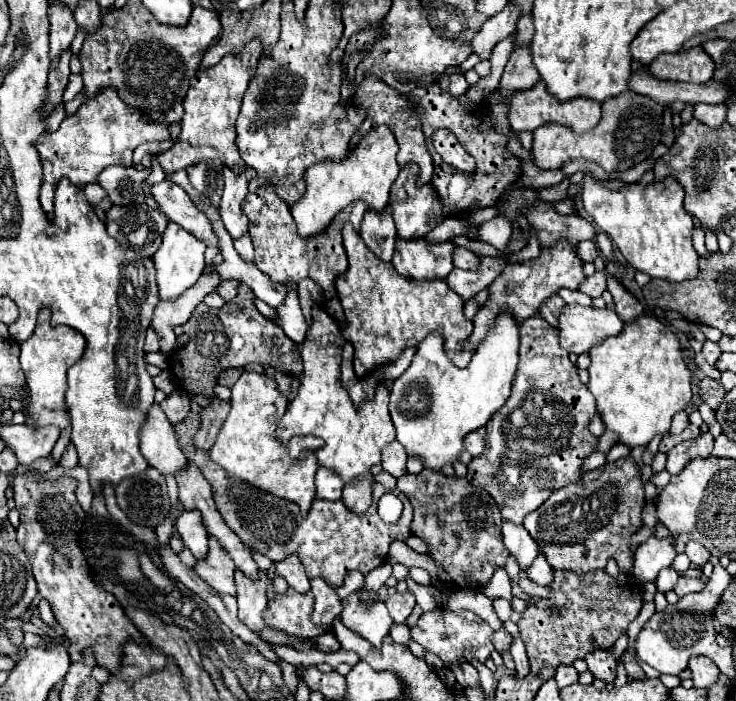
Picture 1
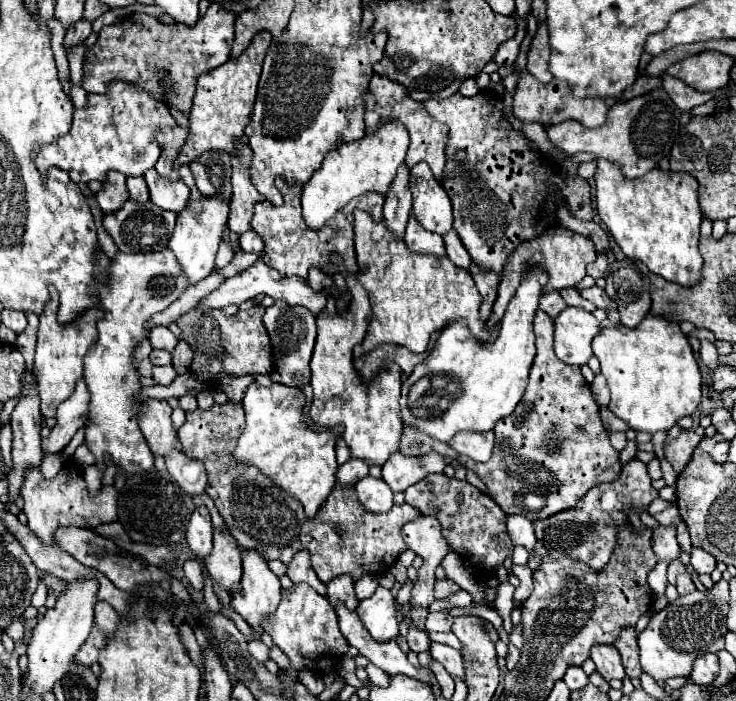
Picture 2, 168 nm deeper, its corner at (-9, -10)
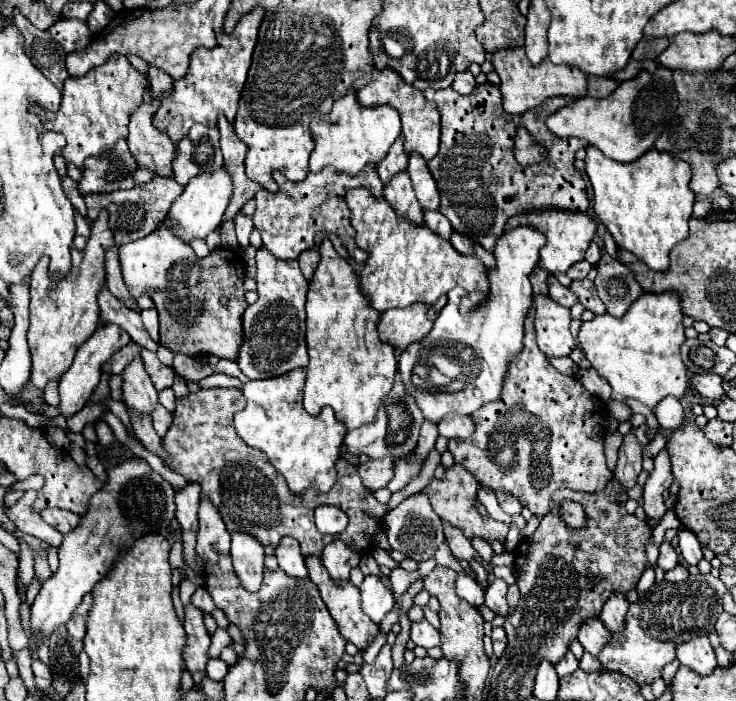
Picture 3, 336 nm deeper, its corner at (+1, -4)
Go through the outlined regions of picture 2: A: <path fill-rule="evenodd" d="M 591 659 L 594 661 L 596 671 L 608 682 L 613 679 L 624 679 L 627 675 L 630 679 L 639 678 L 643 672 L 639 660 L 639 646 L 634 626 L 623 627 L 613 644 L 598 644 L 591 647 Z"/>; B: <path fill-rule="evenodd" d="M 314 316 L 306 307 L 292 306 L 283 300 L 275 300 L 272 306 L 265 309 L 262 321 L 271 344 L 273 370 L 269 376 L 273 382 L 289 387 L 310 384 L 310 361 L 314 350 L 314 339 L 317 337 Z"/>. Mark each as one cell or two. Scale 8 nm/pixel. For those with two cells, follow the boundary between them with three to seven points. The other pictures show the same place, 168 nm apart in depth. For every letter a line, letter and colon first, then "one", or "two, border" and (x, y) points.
A: two, border (613, 644), (618, 651), (626, 675)
B: one

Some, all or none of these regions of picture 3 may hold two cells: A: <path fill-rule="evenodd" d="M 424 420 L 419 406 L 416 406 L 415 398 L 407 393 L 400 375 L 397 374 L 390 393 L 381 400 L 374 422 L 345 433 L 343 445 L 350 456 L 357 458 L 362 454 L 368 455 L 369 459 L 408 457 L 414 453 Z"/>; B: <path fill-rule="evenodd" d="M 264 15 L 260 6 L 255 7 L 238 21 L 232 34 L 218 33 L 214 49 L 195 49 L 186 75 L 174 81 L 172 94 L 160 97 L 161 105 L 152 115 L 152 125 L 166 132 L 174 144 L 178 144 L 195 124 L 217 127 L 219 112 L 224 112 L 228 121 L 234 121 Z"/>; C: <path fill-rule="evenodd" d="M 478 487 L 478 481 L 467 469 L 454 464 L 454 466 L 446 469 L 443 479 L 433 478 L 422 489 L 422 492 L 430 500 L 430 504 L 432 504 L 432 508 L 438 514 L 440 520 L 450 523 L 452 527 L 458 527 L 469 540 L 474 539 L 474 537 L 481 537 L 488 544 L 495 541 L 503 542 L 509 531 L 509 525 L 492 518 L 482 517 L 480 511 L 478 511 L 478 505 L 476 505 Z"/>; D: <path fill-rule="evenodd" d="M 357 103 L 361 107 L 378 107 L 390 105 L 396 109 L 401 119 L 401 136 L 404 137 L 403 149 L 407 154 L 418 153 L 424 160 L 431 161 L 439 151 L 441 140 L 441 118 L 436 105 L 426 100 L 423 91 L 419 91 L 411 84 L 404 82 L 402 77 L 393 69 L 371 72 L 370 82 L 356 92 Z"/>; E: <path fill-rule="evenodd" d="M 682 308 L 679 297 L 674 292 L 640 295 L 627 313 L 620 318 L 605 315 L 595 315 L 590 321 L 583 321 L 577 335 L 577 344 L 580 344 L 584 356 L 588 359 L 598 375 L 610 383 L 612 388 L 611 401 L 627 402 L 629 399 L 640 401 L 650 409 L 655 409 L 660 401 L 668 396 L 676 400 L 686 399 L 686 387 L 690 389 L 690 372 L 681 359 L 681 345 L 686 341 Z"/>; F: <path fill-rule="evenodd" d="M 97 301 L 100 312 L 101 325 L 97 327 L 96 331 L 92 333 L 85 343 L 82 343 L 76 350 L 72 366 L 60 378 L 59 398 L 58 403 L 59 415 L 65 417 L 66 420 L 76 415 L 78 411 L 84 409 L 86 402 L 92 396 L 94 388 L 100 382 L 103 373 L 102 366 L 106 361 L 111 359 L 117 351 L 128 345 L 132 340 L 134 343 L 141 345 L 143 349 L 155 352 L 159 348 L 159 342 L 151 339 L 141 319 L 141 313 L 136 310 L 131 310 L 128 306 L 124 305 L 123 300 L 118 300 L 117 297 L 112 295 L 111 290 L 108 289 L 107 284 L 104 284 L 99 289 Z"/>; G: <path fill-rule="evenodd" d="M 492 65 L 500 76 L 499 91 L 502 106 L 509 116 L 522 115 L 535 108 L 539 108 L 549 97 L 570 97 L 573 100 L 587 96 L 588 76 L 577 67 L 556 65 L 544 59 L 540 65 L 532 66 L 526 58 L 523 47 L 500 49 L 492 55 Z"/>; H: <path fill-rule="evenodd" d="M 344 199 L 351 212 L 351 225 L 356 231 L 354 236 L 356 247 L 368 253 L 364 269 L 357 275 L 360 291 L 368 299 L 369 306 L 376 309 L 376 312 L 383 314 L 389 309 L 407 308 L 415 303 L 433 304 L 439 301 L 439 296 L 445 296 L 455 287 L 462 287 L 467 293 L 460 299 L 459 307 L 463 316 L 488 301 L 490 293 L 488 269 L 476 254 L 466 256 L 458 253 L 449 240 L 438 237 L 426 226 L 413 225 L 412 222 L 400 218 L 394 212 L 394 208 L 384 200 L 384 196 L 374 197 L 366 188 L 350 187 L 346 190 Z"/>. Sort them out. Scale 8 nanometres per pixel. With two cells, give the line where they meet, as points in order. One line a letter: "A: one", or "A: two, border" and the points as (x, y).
A: one
B: one
C: one
D: one
E: one
F: two, border (101, 325), (107, 322), (115, 323), (131, 339)
G: one
H: one

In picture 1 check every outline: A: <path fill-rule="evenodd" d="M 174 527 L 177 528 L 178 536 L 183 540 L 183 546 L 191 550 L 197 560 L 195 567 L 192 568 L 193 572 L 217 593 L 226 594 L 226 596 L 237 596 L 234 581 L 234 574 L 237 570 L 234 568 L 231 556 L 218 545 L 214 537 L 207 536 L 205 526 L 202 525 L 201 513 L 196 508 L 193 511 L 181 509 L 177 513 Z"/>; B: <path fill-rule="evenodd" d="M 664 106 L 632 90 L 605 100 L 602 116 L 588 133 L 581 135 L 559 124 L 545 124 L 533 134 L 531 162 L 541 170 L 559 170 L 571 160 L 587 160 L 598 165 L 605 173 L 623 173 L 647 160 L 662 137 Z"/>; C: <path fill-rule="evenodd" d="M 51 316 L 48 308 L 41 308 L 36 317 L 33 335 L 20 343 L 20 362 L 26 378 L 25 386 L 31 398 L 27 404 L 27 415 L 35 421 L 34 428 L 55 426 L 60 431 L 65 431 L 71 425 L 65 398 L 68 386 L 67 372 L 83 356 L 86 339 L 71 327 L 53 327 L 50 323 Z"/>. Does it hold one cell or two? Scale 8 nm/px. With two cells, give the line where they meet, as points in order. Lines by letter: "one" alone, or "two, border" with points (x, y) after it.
A: two, border (208, 536), (208, 551), (203, 559), (197, 561)
B: one
C: one

